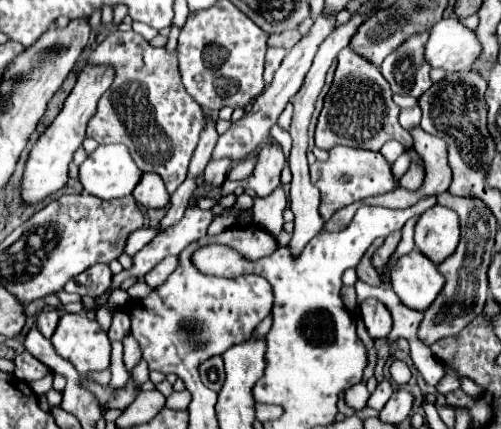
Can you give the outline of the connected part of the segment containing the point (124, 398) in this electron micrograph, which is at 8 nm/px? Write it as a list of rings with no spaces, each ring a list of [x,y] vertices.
[[[82,377],[82,385],[90,393],[94,393],[94,397],[98,399],[102,409],[120,409],[120,411],[124,411],[136,399],[136,395],[140,393],[140,389],[136,387],[132,377],[128,379],[126,387],[122,387],[122,389],[112,389],[110,385],[98,385],[96,381],[90,381],[86,377]]]

